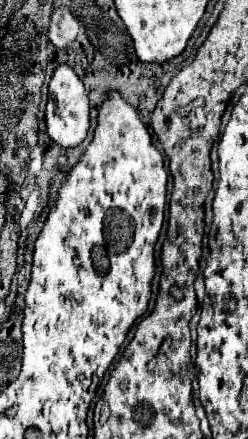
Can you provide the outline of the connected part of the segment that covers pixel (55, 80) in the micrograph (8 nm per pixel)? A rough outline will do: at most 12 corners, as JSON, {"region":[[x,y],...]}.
{"region":[[61,64],[49,84],[47,134],[79,146],[89,132],[89,94]]}

